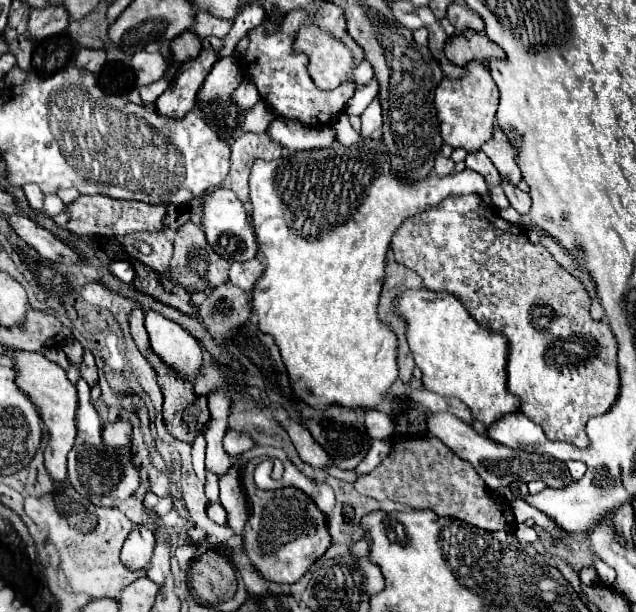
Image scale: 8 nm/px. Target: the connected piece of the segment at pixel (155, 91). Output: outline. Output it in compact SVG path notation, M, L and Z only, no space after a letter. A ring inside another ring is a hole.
M162 77L160 81L152 83L152 85L146 85L146 87L140 87L140 99L142 99L142 105L144 107L154 107L156 99L164 93L164 89L168 87L170 79L168 77Z

